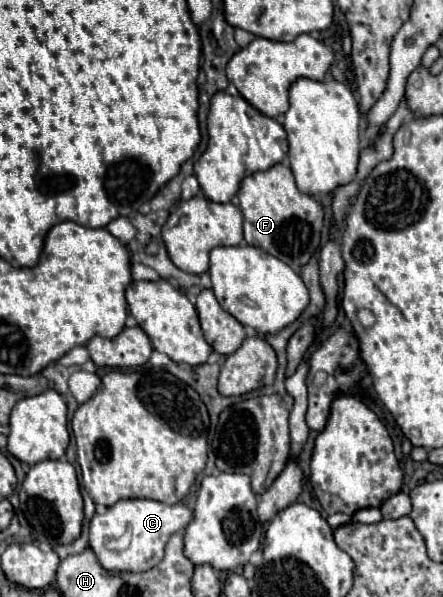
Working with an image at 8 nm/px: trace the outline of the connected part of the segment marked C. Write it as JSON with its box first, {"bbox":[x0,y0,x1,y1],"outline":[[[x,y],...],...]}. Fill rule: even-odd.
{"bbox":[89,500,193,572],"outline":[[[121,500],[113,508],[109,508],[105,514],[95,514],[89,526],[89,544],[99,556],[101,566],[105,570],[115,572],[143,572],[153,568],[163,560],[163,550],[167,540],[187,528],[187,524],[193,520],[193,510],[185,504],[163,504],[155,500]],[[129,528],[129,544],[125,550],[113,550],[107,546],[109,540],[121,538]]]}

